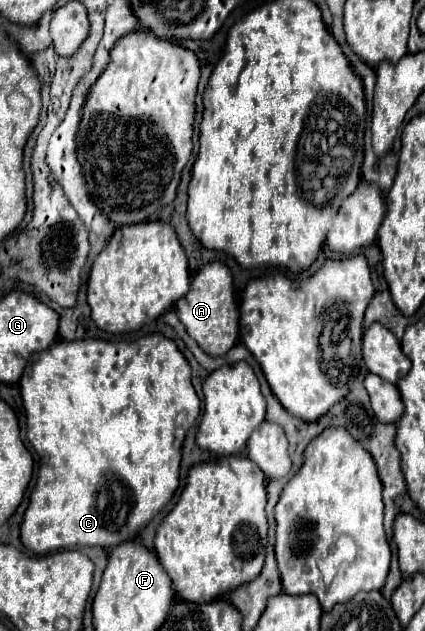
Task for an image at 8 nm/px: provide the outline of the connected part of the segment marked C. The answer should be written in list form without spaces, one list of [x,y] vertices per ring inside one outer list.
[[[149,333],[133,343],[123,341],[101,341],[101,339],[81,339],[81,341],[57,341],[53,347],[33,353],[25,371],[21,375],[21,397],[27,413],[27,439],[33,445],[35,453],[41,459],[41,469],[37,473],[35,489],[31,491],[31,501],[21,523],[21,541],[27,549],[35,553],[49,553],[63,549],[67,545],[97,545],[97,547],[115,547],[123,541],[129,541],[137,531],[153,519],[161,507],[165,507],[173,493],[179,487],[179,461],[183,437],[195,425],[199,417],[199,399],[191,385],[191,367],[187,359],[177,351],[175,343],[163,337],[161,333]]]

